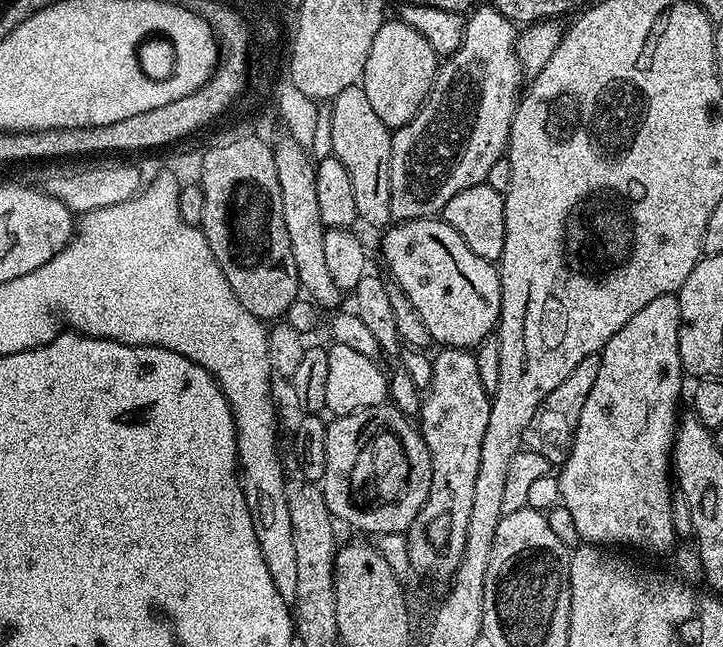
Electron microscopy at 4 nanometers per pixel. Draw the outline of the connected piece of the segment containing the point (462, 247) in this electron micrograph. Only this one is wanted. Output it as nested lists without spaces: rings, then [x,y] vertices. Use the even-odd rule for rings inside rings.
[[[442,218],[396,222],[383,236],[380,252],[396,279],[393,280],[395,287],[402,289],[406,298],[414,302],[414,310],[418,310],[422,322],[426,322],[426,330],[430,330],[437,345],[472,350],[486,337],[493,335],[500,319],[500,274],[493,261],[478,258],[478,254],[462,242],[462,234],[458,234],[458,230]]]

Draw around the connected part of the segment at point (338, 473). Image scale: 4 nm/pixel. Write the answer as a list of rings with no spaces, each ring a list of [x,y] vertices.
[[[391,402],[338,416],[331,422],[333,424],[327,425],[326,470],[322,487],[326,506],[333,517],[337,521],[345,520],[360,532],[407,533],[408,527],[422,510],[431,486],[431,454],[419,427]]]

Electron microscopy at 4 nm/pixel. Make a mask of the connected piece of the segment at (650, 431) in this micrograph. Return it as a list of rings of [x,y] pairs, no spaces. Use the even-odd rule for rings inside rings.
[[[673,294],[671,296],[659,296],[654,298],[654,302],[642,306],[610,342],[606,342],[603,352],[599,353],[600,365],[598,366],[598,378],[591,388],[590,394],[586,397],[586,403],[582,405],[582,415],[578,417],[578,426],[574,430],[572,446],[568,449],[568,457],[558,468],[558,483],[560,485],[559,503],[564,504],[568,511],[568,516],[572,519],[572,524],[576,527],[579,538],[585,544],[598,544],[601,546],[616,546],[612,544],[633,544],[636,548],[641,548],[644,552],[667,552],[673,551],[678,537],[674,530],[674,518],[672,517],[672,494],[674,491],[674,480],[670,473],[672,466],[672,442],[676,438],[676,425],[678,423],[678,411],[676,403],[680,400],[680,391],[684,388],[686,373],[684,363],[680,361],[680,351],[678,350],[678,338],[680,337],[680,319],[682,310],[680,309],[680,297]]]

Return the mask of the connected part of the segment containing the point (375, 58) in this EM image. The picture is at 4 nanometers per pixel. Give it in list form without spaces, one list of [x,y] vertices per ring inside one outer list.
[[[399,18],[389,19],[380,27],[378,34],[374,34],[374,46],[370,46],[362,77],[362,86],[366,90],[366,98],[370,98],[370,106],[374,106],[374,114],[378,114],[390,130],[410,122],[428,97],[437,67],[438,57],[430,42]]]

